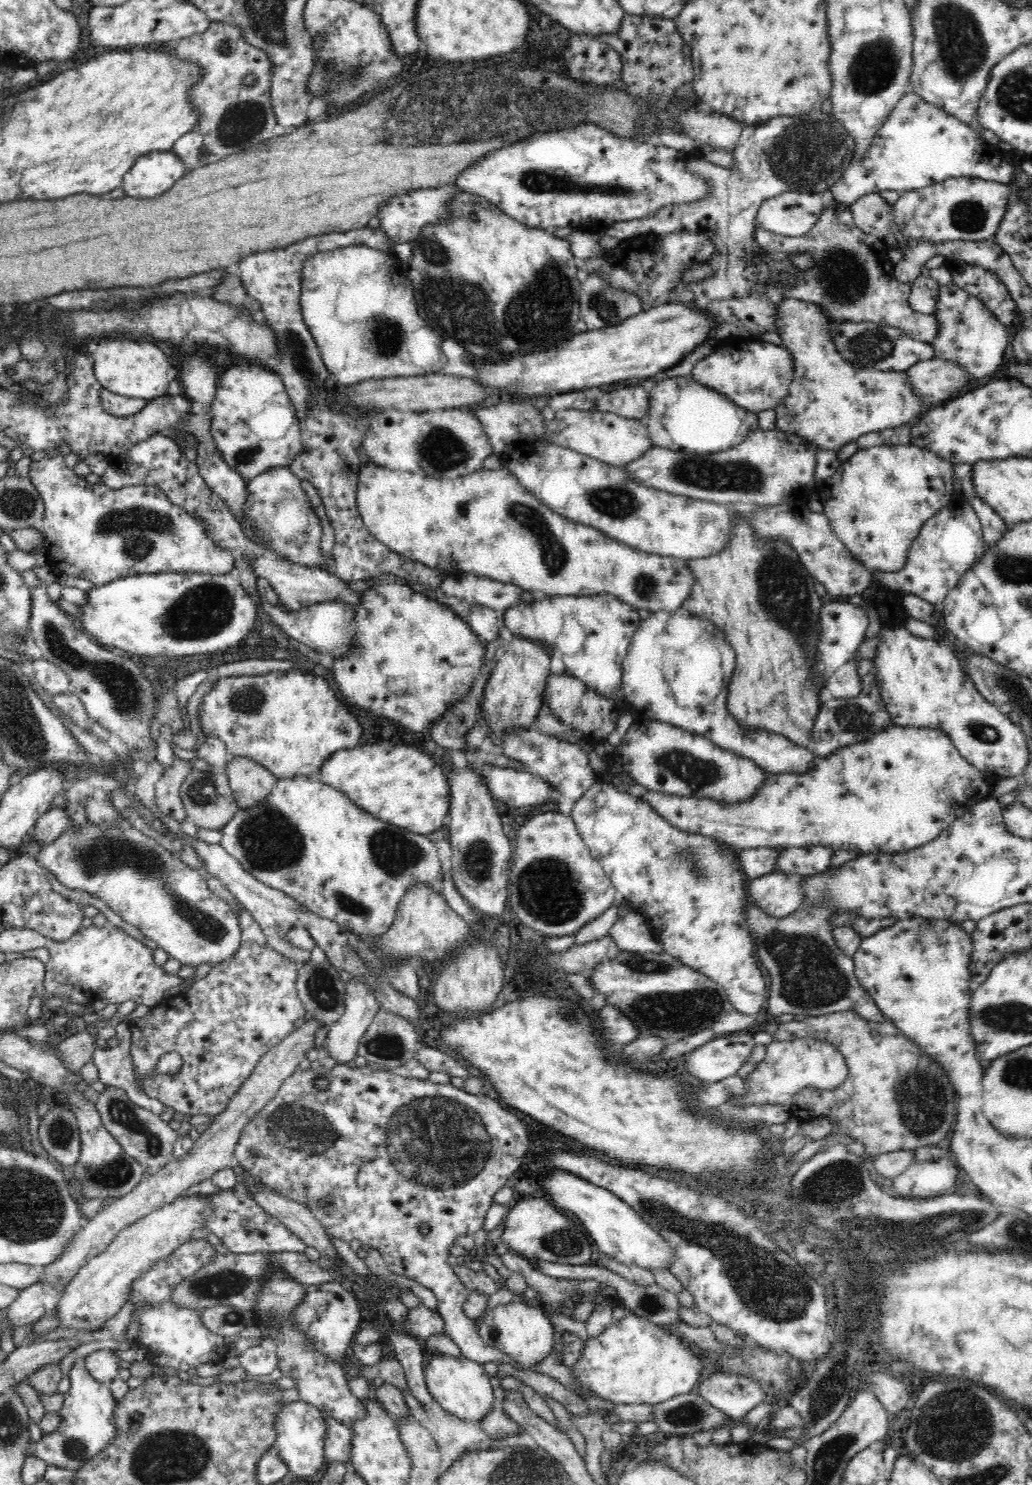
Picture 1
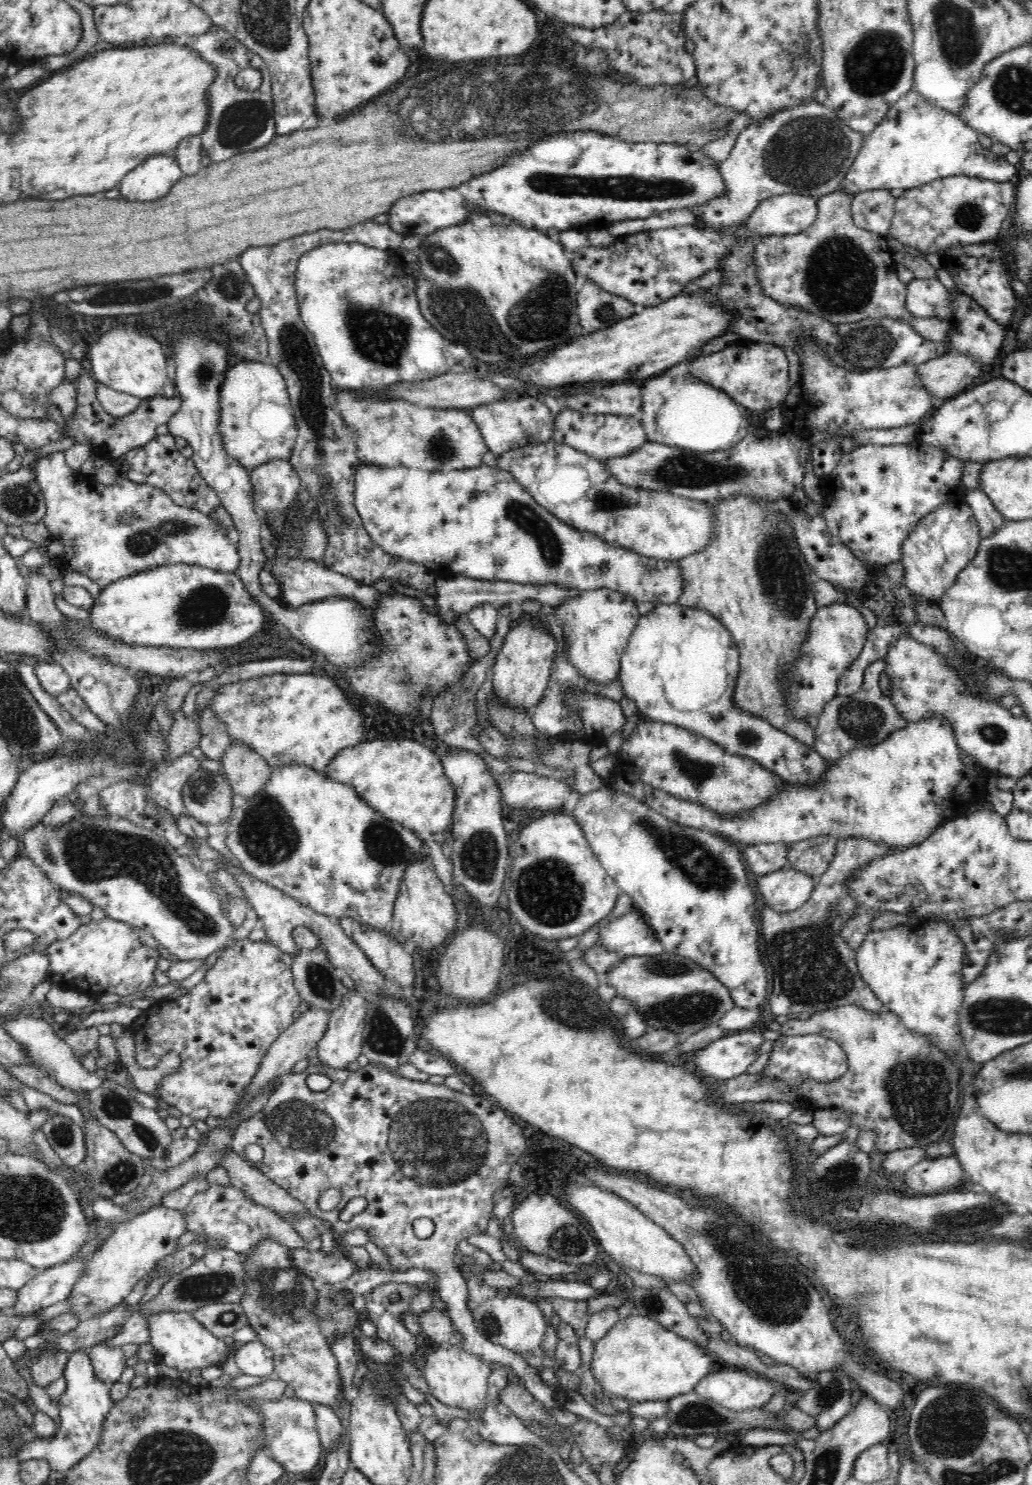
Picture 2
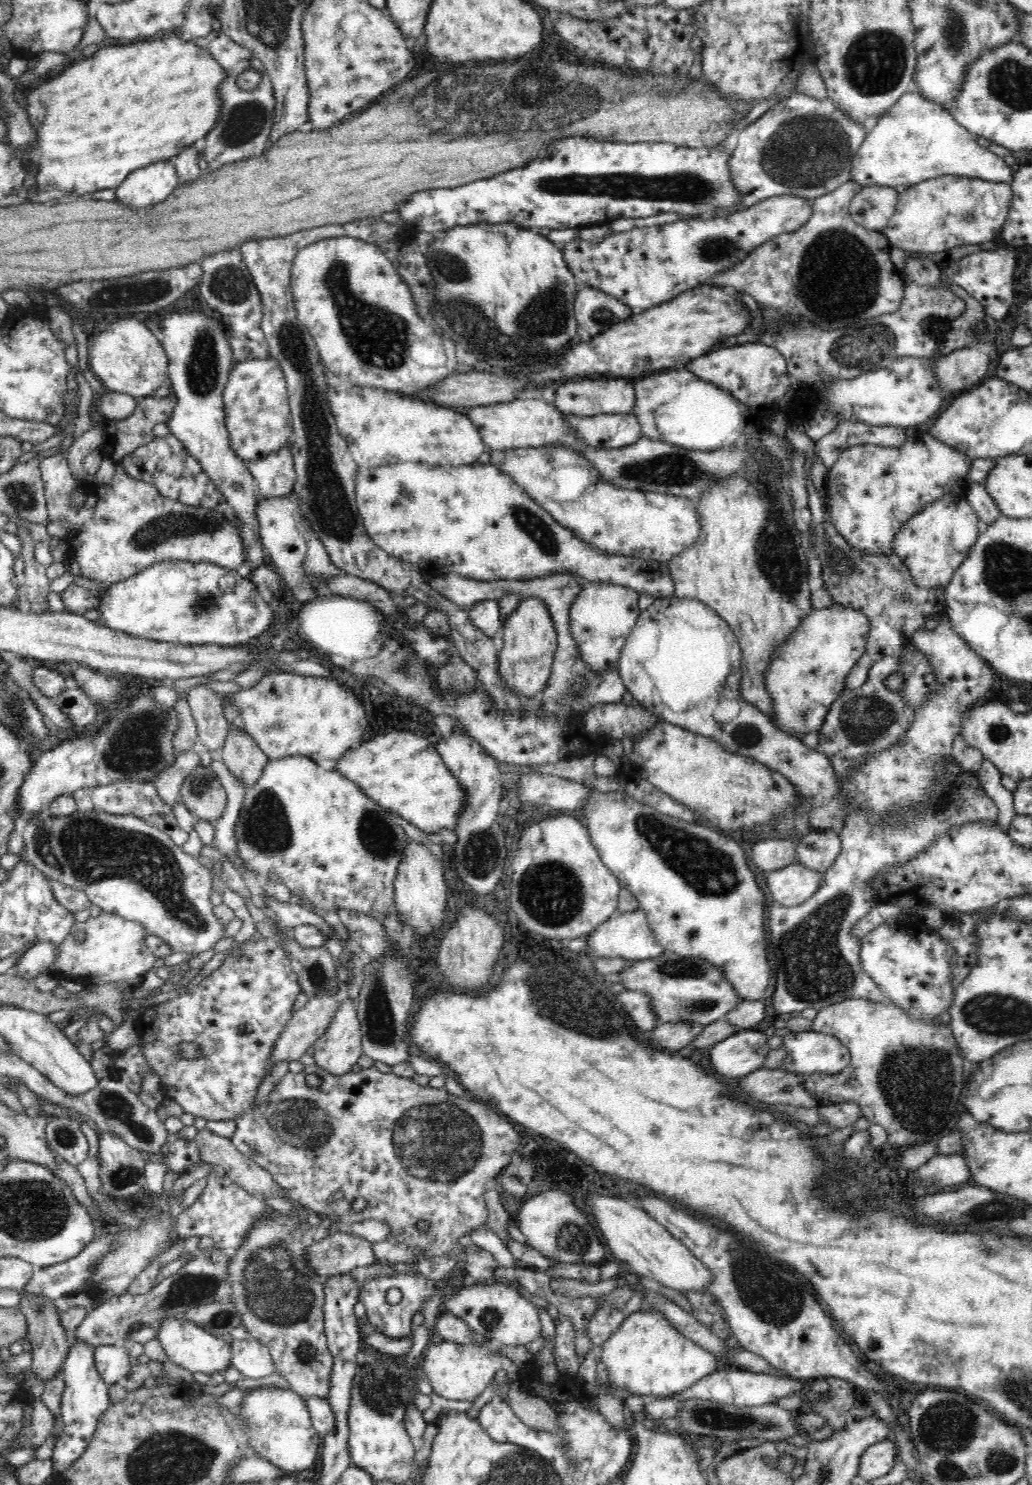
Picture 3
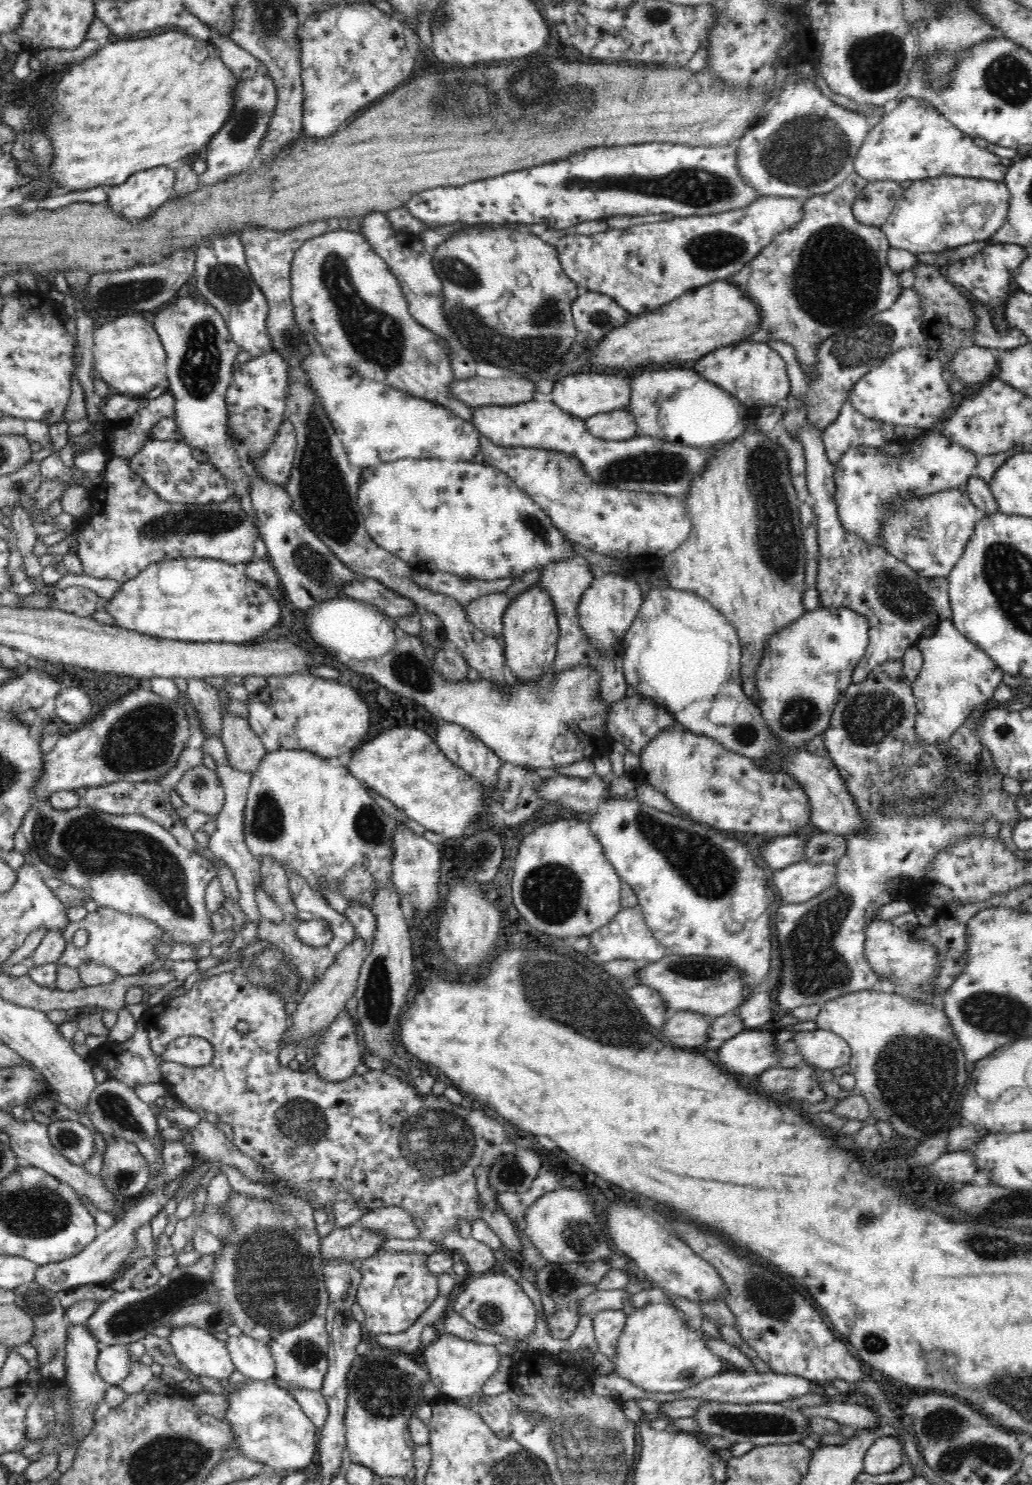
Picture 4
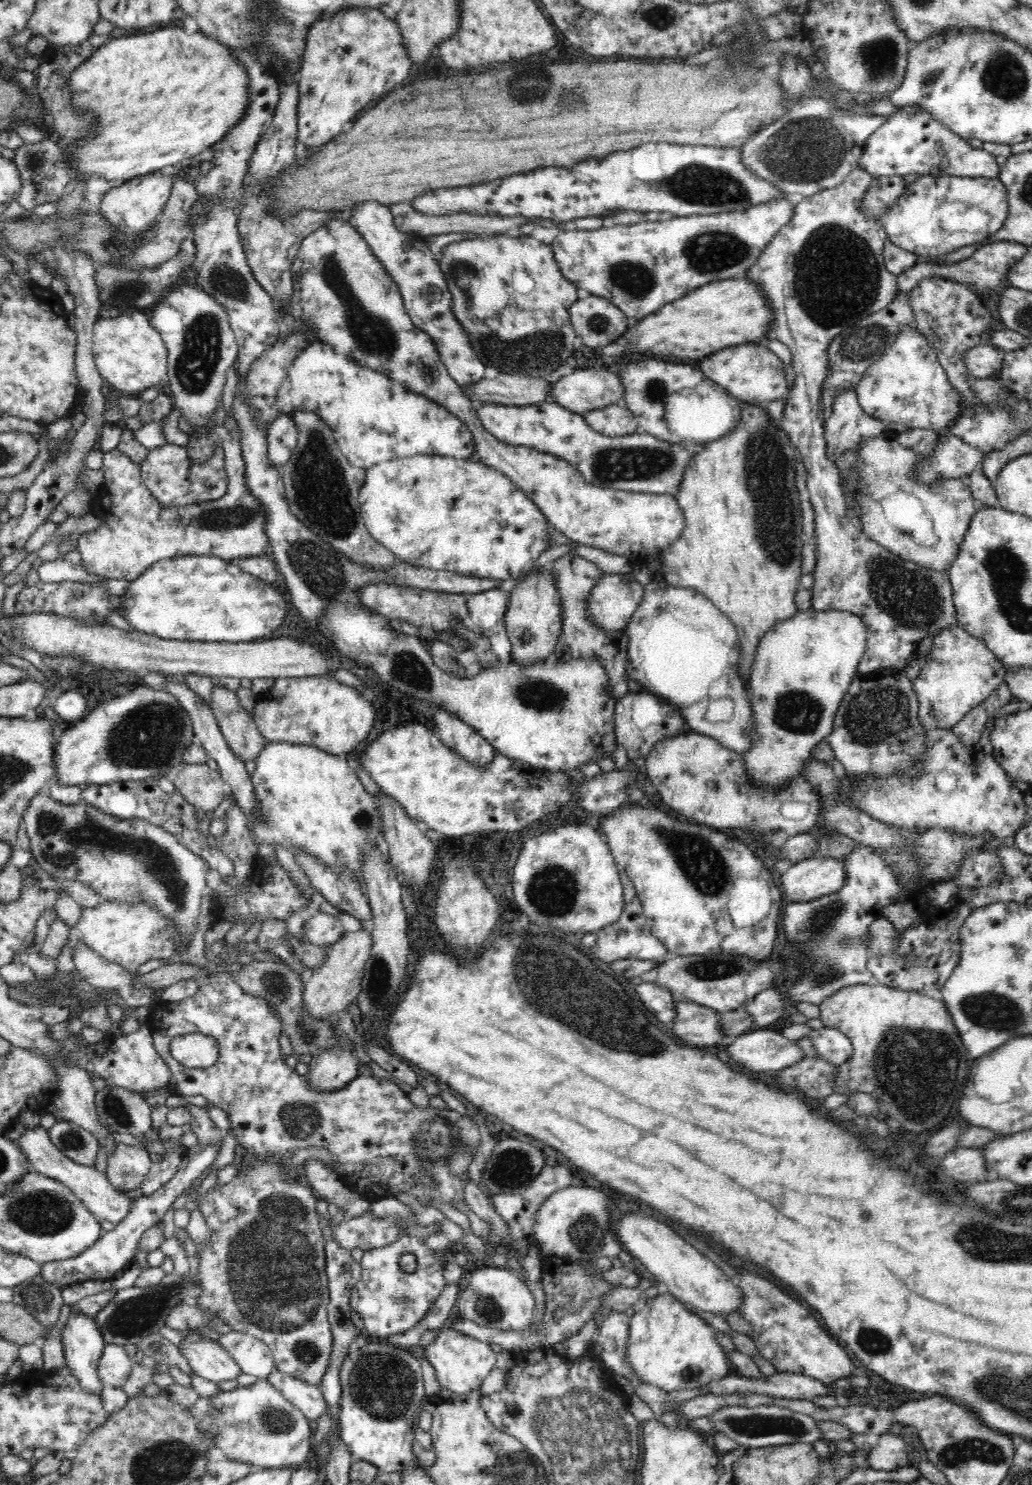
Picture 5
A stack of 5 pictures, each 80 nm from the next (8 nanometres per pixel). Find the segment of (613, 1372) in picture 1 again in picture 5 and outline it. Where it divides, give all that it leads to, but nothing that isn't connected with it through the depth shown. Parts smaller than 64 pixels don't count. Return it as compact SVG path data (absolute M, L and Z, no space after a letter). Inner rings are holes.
M670 1292L647 1299L630 1317L626 1363L644 1384L660 1390L690 1390L729 1375L728 1356L716 1340L716 1329Z

